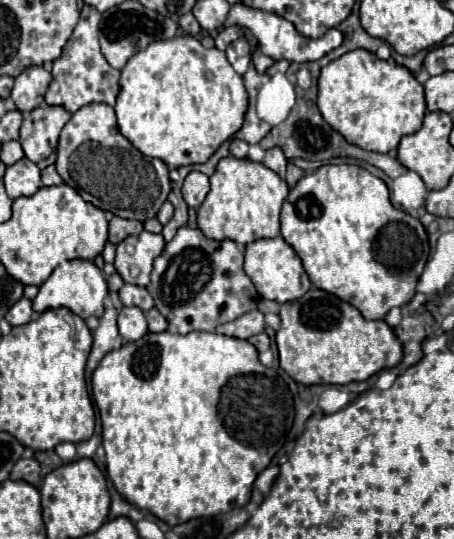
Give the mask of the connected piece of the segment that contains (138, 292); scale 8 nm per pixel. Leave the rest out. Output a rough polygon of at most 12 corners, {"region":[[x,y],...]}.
{"region":[[125,284],[119,298],[125,306],[139,306],[143,312],[153,308],[147,288]]}

